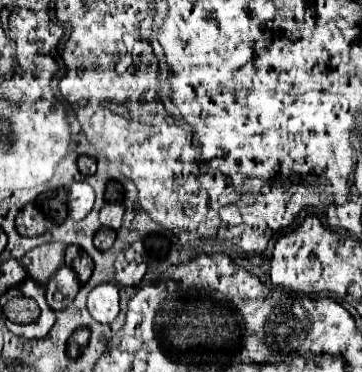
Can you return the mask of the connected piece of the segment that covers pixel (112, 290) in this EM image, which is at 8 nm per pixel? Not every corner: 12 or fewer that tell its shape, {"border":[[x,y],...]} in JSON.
{"border":[[97,285],[87,309],[95,321],[111,323],[119,313],[119,285]]}

